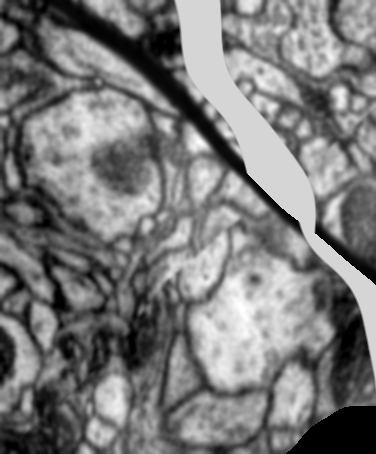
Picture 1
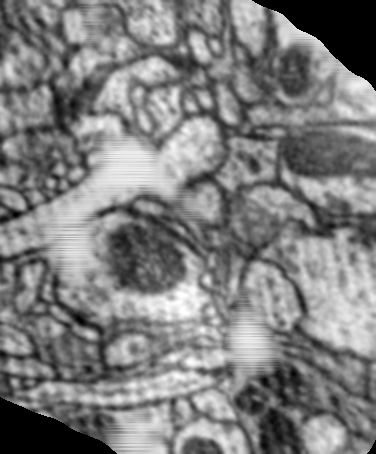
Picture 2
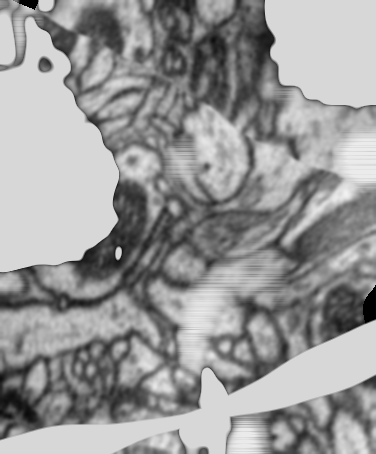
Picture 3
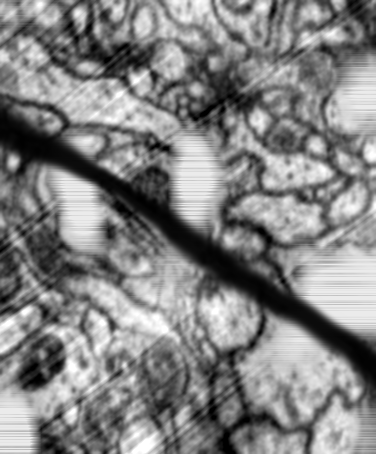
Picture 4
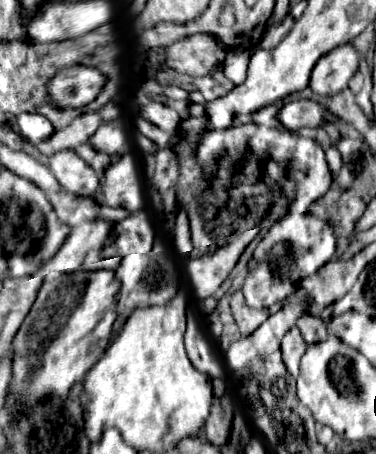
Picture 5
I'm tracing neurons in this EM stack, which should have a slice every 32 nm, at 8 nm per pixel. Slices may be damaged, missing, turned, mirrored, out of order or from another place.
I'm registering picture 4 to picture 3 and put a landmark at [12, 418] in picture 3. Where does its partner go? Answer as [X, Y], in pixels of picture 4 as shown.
[128, 43]

